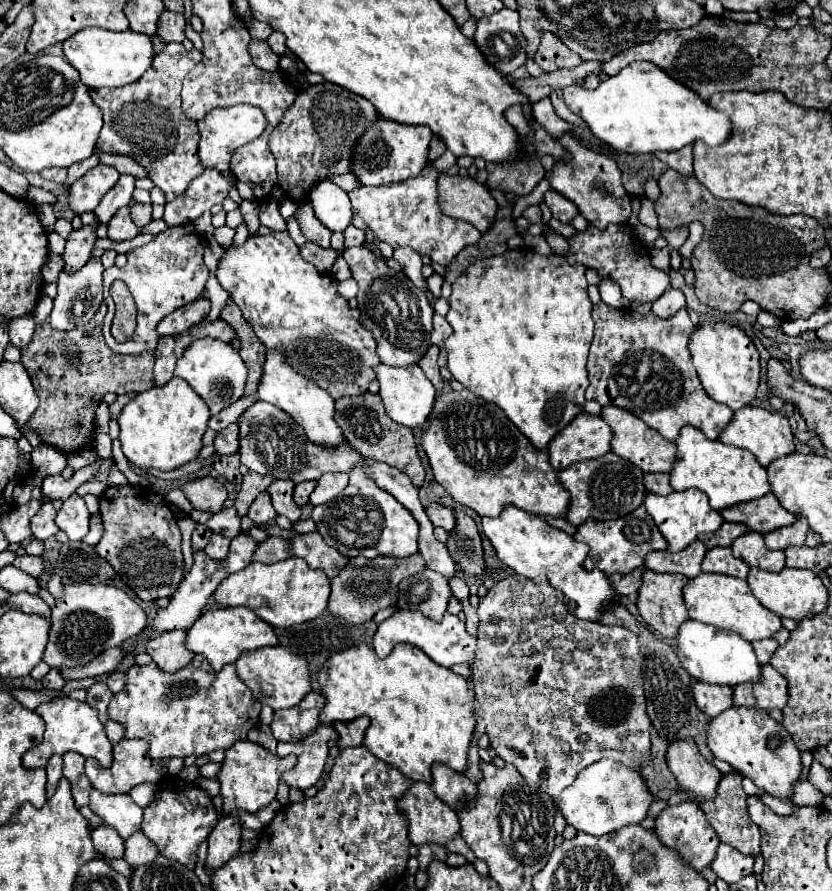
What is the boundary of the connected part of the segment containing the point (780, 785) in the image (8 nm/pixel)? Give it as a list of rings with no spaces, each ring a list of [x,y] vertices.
[[[730,707],[718,717],[710,719],[706,733],[706,743],[714,757],[728,761],[744,777],[752,779],[758,787],[766,789],[766,793],[780,799],[788,799],[794,781],[800,779],[800,751],[790,739],[790,733],[786,733],[786,729],[780,727],[780,723],[776,723],[768,715],[768,711],[754,707]]]

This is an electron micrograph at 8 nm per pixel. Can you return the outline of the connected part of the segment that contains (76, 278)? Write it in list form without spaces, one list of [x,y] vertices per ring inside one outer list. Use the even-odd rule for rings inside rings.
[[[90,259],[80,271],[74,275],[66,275],[66,271],[58,277],[58,295],[54,297],[54,309],[50,313],[50,325],[56,331],[70,331],[88,323],[102,303],[102,263],[100,259]]]

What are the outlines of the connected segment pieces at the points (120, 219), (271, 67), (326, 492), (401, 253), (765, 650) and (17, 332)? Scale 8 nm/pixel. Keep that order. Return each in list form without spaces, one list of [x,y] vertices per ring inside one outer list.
[[[122,207],[122,211],[118,211],[118,215],[114,215],[114,219],[108,223],[108,239],[120,243],[134,239],[136,235],[140,235],[140,229],[132,223],[130,209]]]
[[[250,41],[250,55],[258,69],[262,69],[266,73],[280,71],[280,65],[278,65],[280,57],[268,47],[266,41]]]
[[[324,473],[318,479],[316,489],[310,495],[310,503],[322,505],[322,503],[330,501],[332,497],[336,497],[346,485],[348,485],[348,473]]]
[[[396,247],[394,249],[394,259],[402,265],[402,271],[410,277],[410,281],[424,291],[426,281],[422,277],[422,259],[420,259],[420,255],[412,247]]]
[[[760,639],[760,641],[754,641],[752,647],[754,647],[754,653],[756,653],[758,661],[764,665],[764,663],[770,661],[772,653],[778,649],[778,643],[774,639]]]
[[[12,319],[8,323],[8,335],[10,343],[18,349],[26,347],[34,335],[34,319]]]

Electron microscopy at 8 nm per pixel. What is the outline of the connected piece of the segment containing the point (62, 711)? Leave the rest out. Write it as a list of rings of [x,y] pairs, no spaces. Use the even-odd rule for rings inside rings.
[[[58,697],[54,701],[48,701],[48,703],[42,703],[36,713],[46,721],[46,733],[44,733],[44,741],[42,745],[30,749],[24,757],[22,757],[22,763],[28,767],[28,769],[36,769],[36,767],[46,767],[48,759],[58,753],[58,755],[64,755],[68,751],[76,751],[80,753],[82,757],[90,759],[98,759],[102,767],[110,767],[112,765],[112,743],[108,741],[106,737],[106,729],[104,725],[100,723],[98,719],[98,711],[94,707],[90,707],[88,703],[80,703],[80,701],[74,701],[70,697]]]

